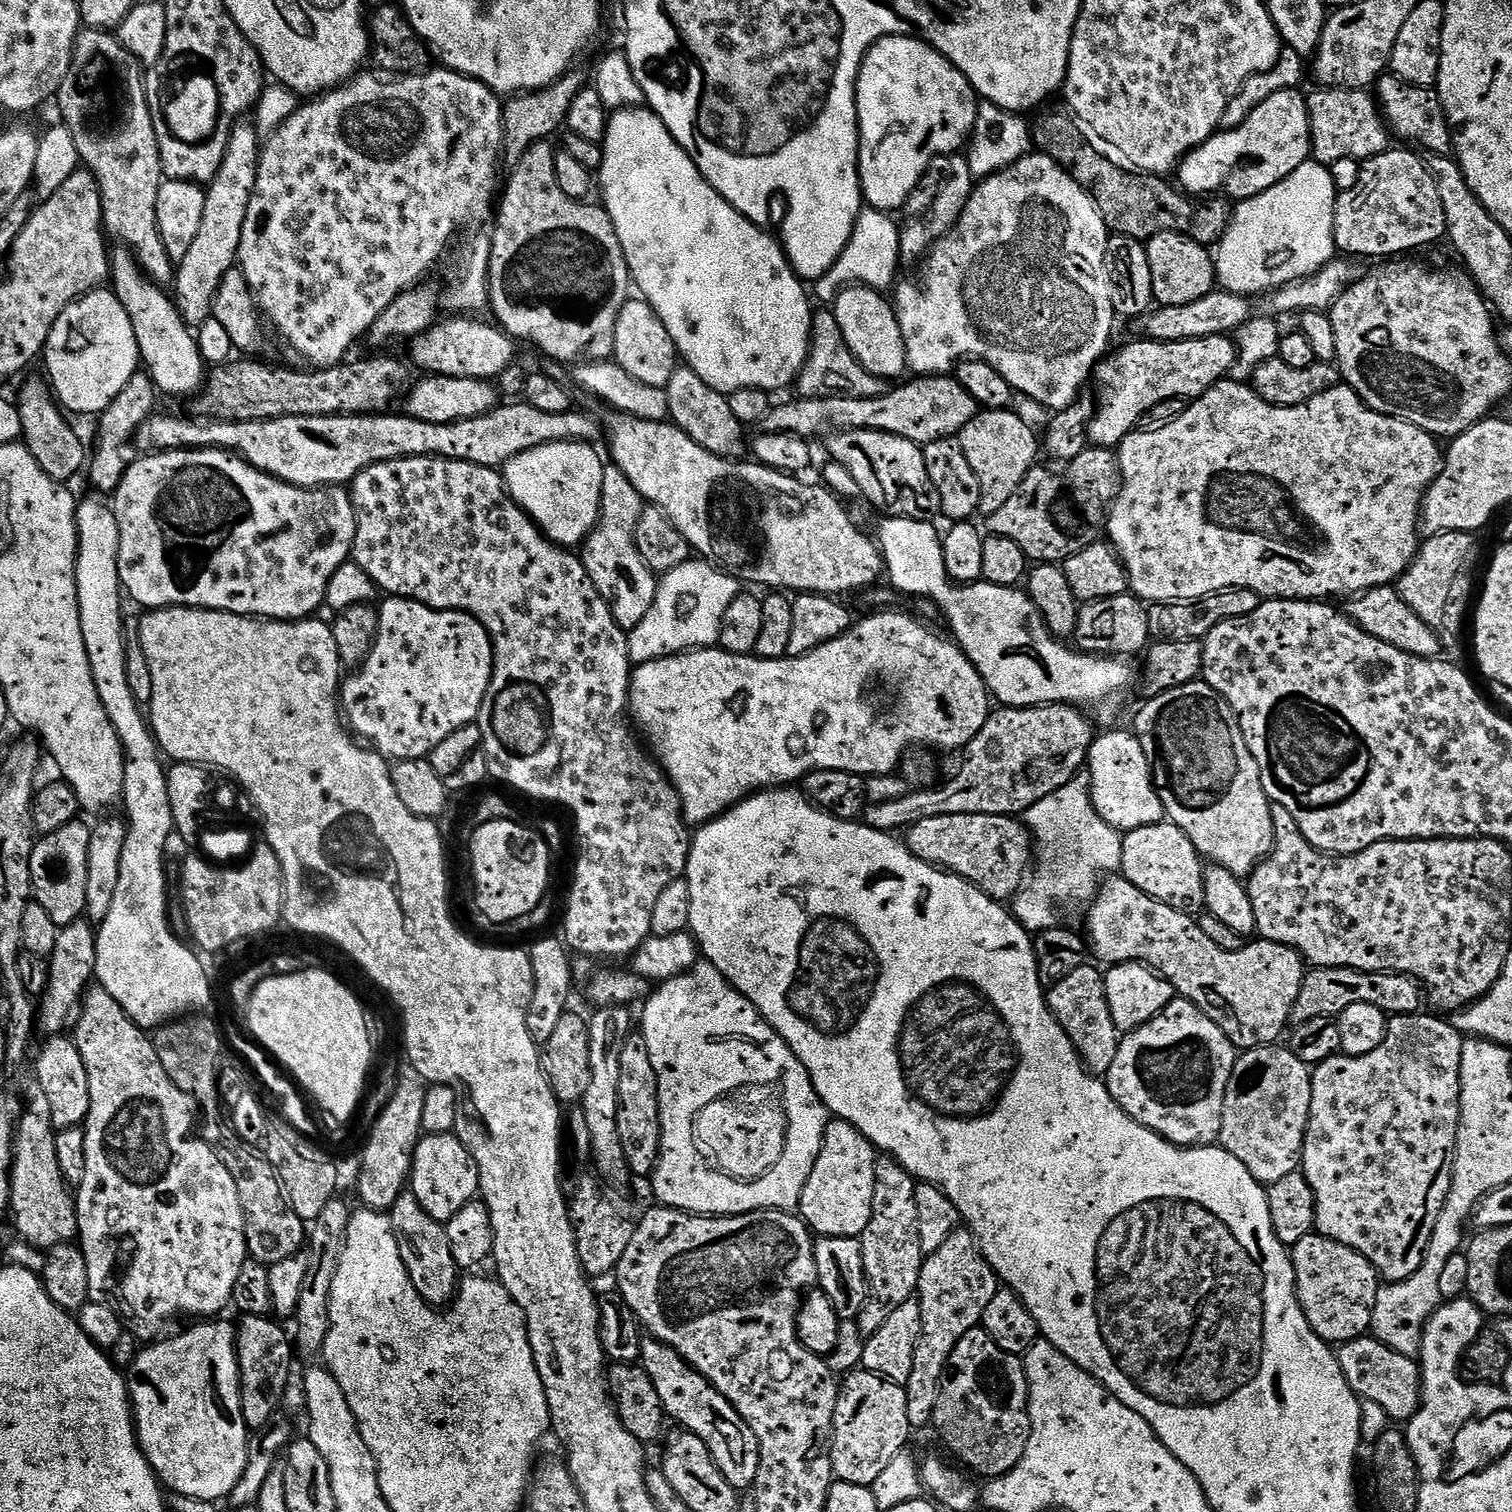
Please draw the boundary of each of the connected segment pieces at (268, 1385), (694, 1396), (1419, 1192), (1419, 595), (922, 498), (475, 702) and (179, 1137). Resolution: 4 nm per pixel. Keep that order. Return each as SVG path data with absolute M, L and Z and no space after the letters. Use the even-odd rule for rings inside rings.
M268 1316L239 1317L236 1328L236 1357L240 1367L240 1397L242 1414L249 1429L259 1430L281 1411L284 1391L288 1388L288 1379L292 1376L292 1352L294 1344L284 1333L284 1328L275 1319ZM280 1408L280 1409L279 1409Z
M651 1338L645 1339L640 1346L640 1360L644 1372L654 1382L654 1390L658 1390L658 1398L662 1398L662 1406L667 1419L669 1421L677 1420L680 1423L677 1425L683 1431L698 1434L698 1438L702 1438L702 1442L706 1442L718 1470L722 1470L726 1482L730 1482L738 1490L751 1489L755 1485L756 1475L760 1469L760 1443L758 1438L754 1438L750 1426L746 1426L746 1422L740 1417L738 1410L734 1410L734 1406L730 1406L727 1398L718 1394L718 1390L712 1383L704 1379L702 1374L694 1371L669 1344L662 1344Z
M1424 1015L1391 1017L1388 1022L1388 1033L1382 1046L1378 1046L1378 1050L1370 1050L1370 1054L1361 1056L1337 1054L1312 1068L1312 1109L1308 1136L1304 1140L1302 1171L1310 1182L1316 1199L1315 1231L1334 1242L1342 1242L1342 1246L1350 1246L1350 1250L1362 1254L1362 1258L1373 1264L1377 1273L1388 1282L1410 1278L1410 1274L1414 1274L1414 1270L1422 1266L1426 1246L1434 1234L1434 1222L1438 1222L1438 1214L1442 1214L1450 1194L1452 1167L1456 1161L1456 1135L1460 1125L1460 1067L1465 1037L1458 1029L1452 1027L1447 1019L1439 1015L1436 1015L1437 1017Z
M1442 532L1439 536L1428 536L1421 543L1416 557L1412 559L1412 565L1401 574L1398 581L1398 591L1400 597L1430 626L1440 635L1441 641L1445 645L1452 644L1460 636L1460 631L1464 628L1464 615L1469 615L1468 599L1473 599L1472 579L1476 576L1476 539L1477 537L1470 532Z
M869 428L836 430L827 440L828 452L832 455L829 457L854 478L861 497L864 495L876 508L884 508L885 517L932 522L940 516L938 490L934 490L934 482L930 482L930 474L926 474L926 458L921 445Z
M403 598L385 599L384 605L379 605L380 625L376 639L372 641L372 649L363 665L351 673L352 676L342 684L342 712L350 725L351 731L357 737L363 738L375 751L389 761L397 760L423 760L431 757L434 746L454 730L458 730L467 724L475 724L479 721L482 702L486 698L488 688L492 685L492 640L488 632L468 612L450 611L444 612L440 608L432 608L428 604L420 604L417 600L405 600Z
M103 990L85 992L83 1008L74 1024L74 1043L82 1054L82 1062L86 1066L86 1078L90 1082L90 1110L88 1119L83 1125L86 1134L86 1178L75 1189L76 1217L78 1218L78 1245L85 1254L85 1260L91 1265L91 1287L98 1290L106 1284L108 1291L116 1288L116 1279L120 1276L120 1268L124 1268L124 1300L132 1311L132 1316L144 1328L160 1328L164 1320L172 1320L175 1316L196 1316L192 1318L216 1318L224 1307L232 1304L234 1286L238 1282L238 1274L242 1274L242 1266L250 1258L250 1245L244 1233L244 1215L242 1202L238 1202L238 1186L234 1186L234 1178L230 1170L220 1160L219 1151L211 1148L204 1140L192 1136L192 1111L194 1105L170 1078L166 1070L162 1070L162 1062L154 1050L149 1033L132 1021Z

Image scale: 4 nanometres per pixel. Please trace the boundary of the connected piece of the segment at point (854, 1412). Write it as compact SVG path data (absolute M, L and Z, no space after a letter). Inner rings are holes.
M855 1370L843 1377L832 1427L832 1474L837 1481L869 1487L895 1456L908 1448L908 1435L914 1426L906 1414L907 1401L905 1385L873 1372Z

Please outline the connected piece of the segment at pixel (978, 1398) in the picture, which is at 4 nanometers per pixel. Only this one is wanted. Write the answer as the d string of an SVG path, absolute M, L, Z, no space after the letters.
M983 1326L970 1329L954 1346L944 1369L931 1427L969 1473L995 1478L1014 1470L1032 1433L1023 1359L1002 1350Z

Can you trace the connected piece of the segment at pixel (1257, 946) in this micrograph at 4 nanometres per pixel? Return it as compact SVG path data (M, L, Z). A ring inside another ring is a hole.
M1120 874L1109 875L1107 879L1103 881L1100 891L1093 901L1092 907L1093 906L1094 911L1090 914L1090 924L1088 926L1088 932L1086 931L1086 940L1094 956L1097 956L1100 960L1105 960L1105 965L1108 966L1113 964L1147 964L1153 972L1156 972L1159 976L1163 976L1165 980L1170 982L1170 986L1176 991L1177 997L1189 1000L1194 1006L1206 1013L1207 1016L1224 1031L1226 1038L1230 1038L1230 1042L1237 1050L1275 1045L1277 1041L1279 1041L1276 1039L1283 1034L1284 1027L1289 1027L1294 1004L1298 1002L1298 996L1304 985L1304 977L1306 975L1306 961L1304 957L1294 951L1290 946L1282 946L1278 942L1270 942L1269 940L1256 938L1251 942L1245 943L1242 950L1234 950L1233 952L1230 950L1221 950L1219 946L1214 946L1214 942L1210 942L1210 938L1206 938L1206 934L1202 934L1199 923L1197 923L1193 917L1187 916L1184 912L1179 912L1176 908L1166 906L1146 894L1142 894L1142 890L1138 890L1138 886L1134 886Z

